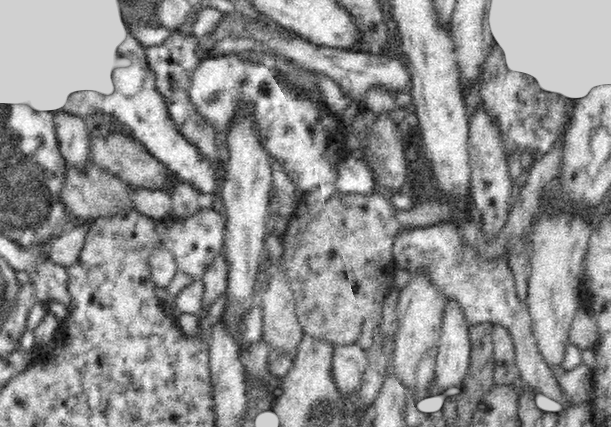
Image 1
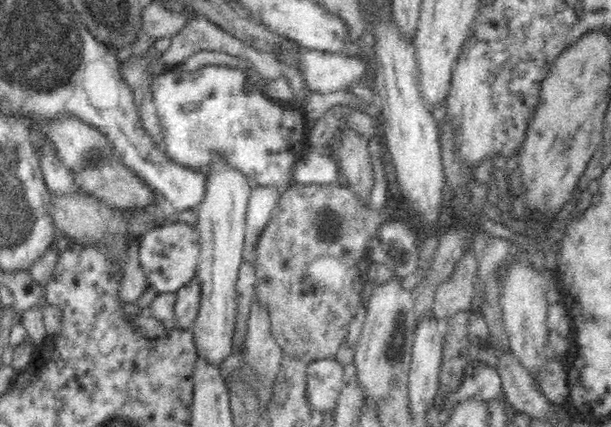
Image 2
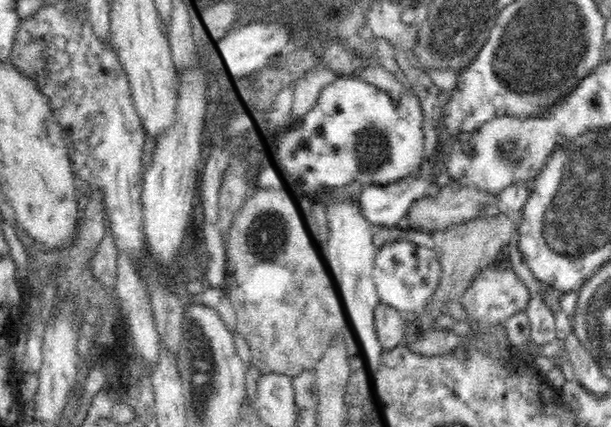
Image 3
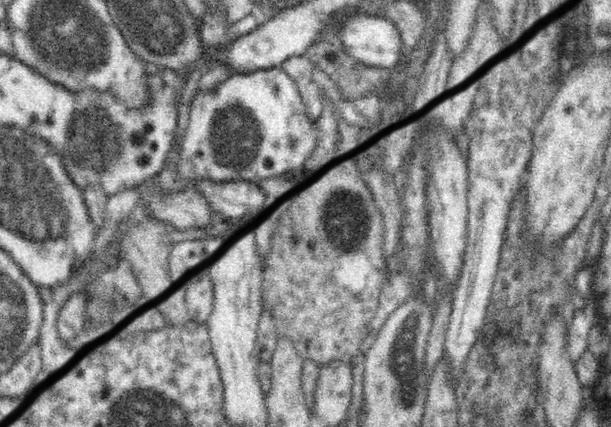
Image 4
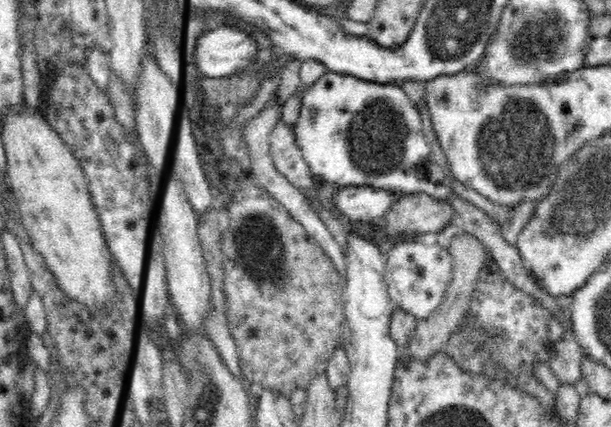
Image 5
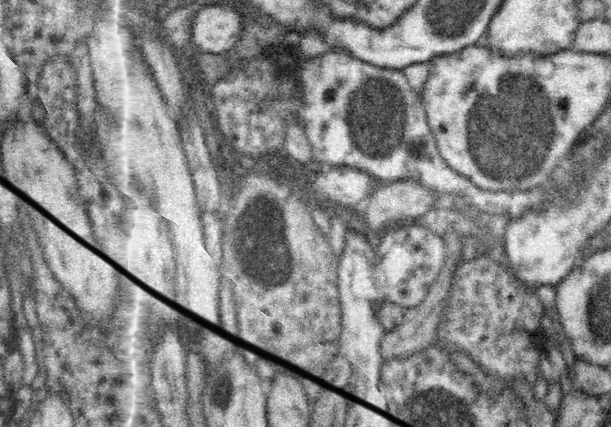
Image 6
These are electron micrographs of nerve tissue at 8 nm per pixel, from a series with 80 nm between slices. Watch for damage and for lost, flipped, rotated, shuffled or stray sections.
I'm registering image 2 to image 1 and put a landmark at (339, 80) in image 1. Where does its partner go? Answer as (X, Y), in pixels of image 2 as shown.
(306, 75)

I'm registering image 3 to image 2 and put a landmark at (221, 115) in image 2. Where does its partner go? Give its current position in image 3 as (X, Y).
(350, 130)

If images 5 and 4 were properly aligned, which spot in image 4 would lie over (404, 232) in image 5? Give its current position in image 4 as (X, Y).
(212, 231)

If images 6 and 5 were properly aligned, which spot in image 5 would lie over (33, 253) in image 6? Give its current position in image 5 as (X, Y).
(37, 273)

